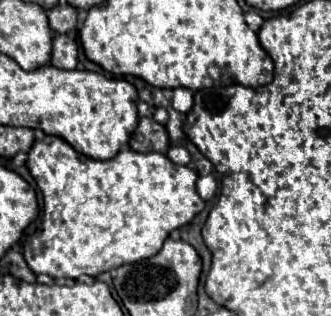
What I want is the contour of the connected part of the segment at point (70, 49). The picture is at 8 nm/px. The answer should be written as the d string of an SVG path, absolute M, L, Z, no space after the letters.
M56 34L52 46L52 64L56 68L74 70L78 64L78 44L68 34Z

